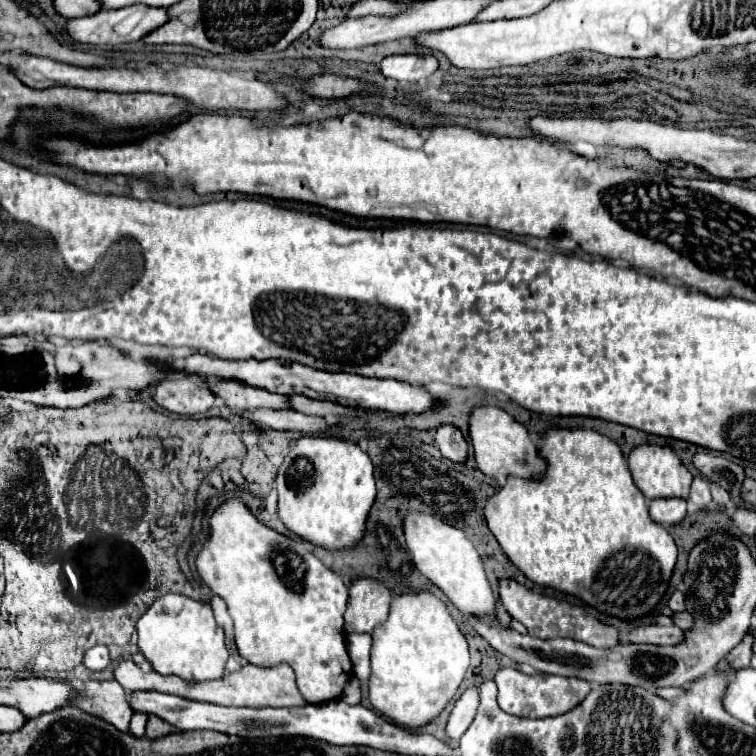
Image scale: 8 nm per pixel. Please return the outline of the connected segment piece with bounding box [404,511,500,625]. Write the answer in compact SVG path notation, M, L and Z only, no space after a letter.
M408 513L404 519L404 535L408 549L412 553L412 559L416 557L416 569L426 575L440 591L454 603L454 607L462 615L472 615L478 619L486 619L488 625L500 625L498 613L496 613L496 595L492 591L492 585L486 577L482 557L474 549L474 545L468 541L464 531L446 525L440 519L434 519L424 513Z

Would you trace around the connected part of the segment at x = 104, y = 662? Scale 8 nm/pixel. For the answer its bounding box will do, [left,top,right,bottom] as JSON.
[84,645,110,671]

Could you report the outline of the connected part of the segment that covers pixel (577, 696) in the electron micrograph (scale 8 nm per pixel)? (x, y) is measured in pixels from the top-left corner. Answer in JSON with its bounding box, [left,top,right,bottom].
[494,667,592,719]

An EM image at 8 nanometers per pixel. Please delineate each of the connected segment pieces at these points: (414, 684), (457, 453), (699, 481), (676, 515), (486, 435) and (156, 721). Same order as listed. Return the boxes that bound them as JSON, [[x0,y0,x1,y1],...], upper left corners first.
[[368,593,470,729],[436,425,468,463],[690,477,712,509],[650,499,686,527],[470,407,546,481],[146,715,176,739]]

